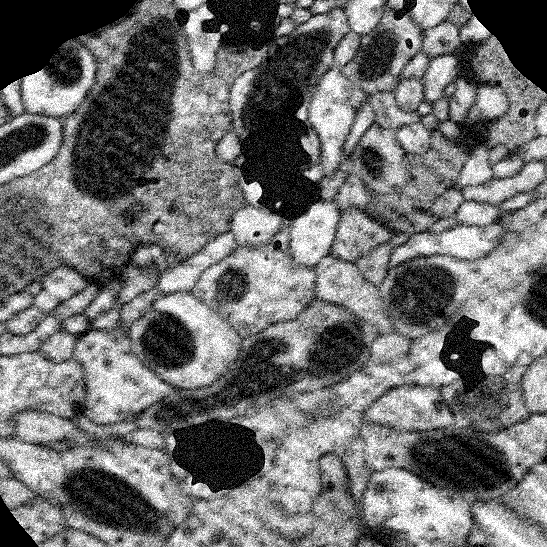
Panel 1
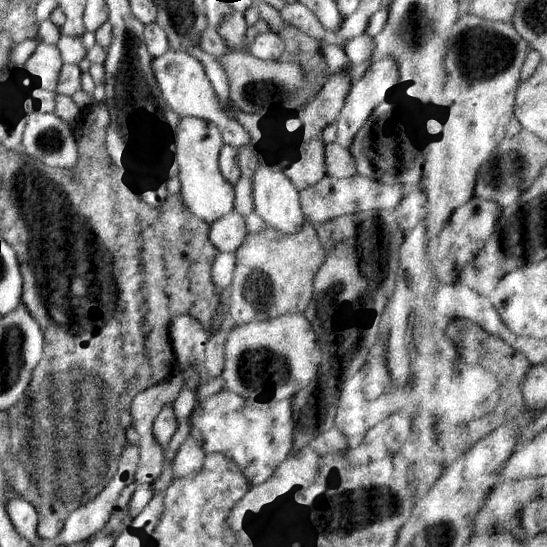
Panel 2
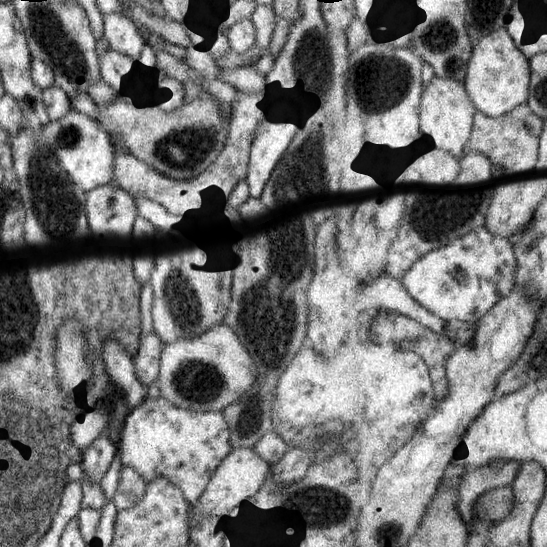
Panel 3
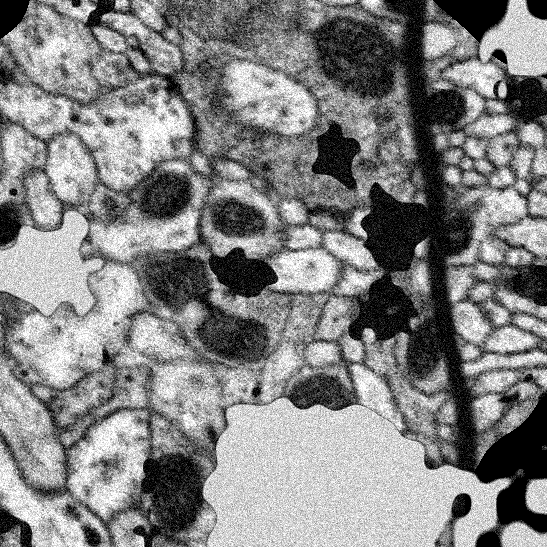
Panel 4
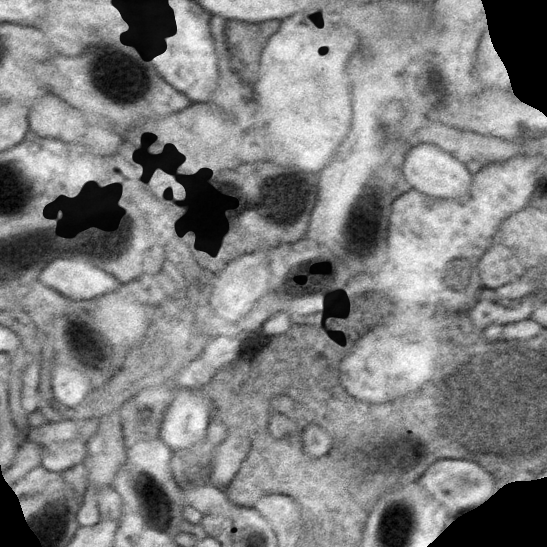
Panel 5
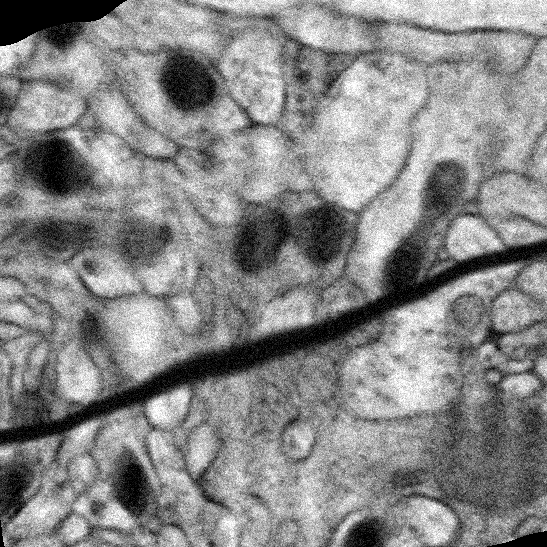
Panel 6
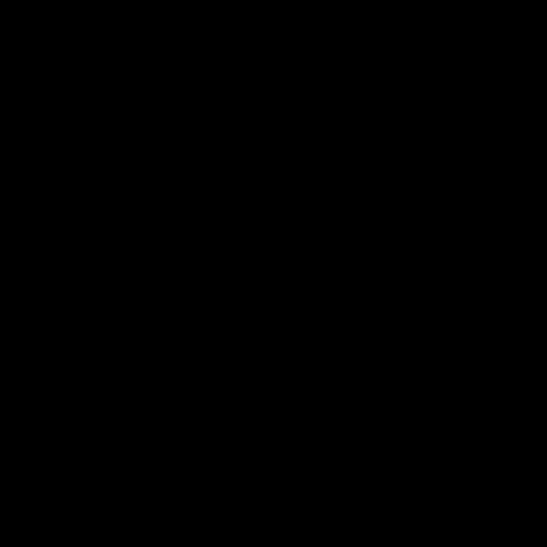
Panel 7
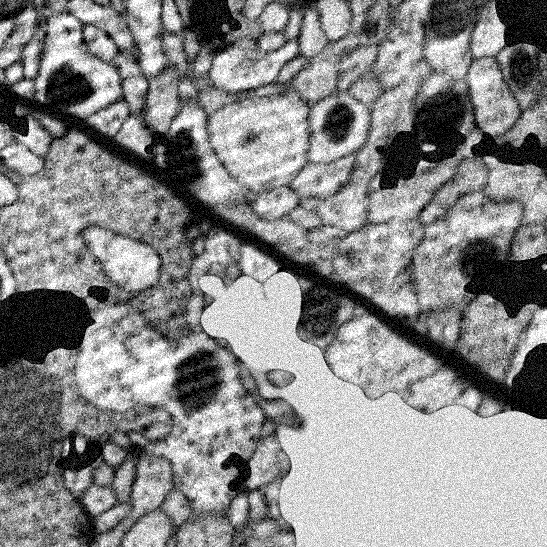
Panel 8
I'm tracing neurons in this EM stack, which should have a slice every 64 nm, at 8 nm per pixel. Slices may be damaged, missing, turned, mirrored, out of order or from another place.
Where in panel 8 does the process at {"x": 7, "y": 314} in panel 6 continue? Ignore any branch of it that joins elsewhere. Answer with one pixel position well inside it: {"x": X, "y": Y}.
{"x": 233, "y": 70}

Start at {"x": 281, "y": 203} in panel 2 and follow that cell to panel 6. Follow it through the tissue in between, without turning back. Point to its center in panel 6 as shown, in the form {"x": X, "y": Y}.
{"x": 287, "y": 321}

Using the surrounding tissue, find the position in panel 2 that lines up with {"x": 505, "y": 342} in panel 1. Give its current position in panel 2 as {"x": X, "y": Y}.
{"x": 481, "y": 113}

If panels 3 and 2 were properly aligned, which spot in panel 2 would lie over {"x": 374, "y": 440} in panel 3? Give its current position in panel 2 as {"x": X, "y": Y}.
{"x": 436, "y": 445}

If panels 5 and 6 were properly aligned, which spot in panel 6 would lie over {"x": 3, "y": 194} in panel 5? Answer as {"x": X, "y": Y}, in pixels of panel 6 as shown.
{"x": 47, "y": 173}

